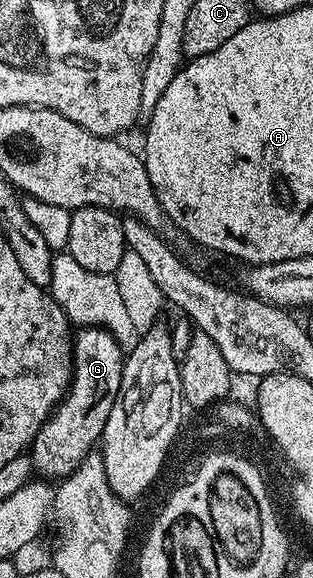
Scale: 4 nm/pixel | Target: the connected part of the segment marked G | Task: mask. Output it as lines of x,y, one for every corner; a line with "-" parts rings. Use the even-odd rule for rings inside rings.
85,327
75,332
72,345
72,381
68,384
68,392
65,393
60,404
52,410
52,416
42,425
42,429
38,429
30,448
32,470
37,476
48,481
53,481
52,479
61,481
67,478
78,470
83,459
103,440
110,409
116,404
116,399
122,390
122,369
125,358
125,348
121,347
120,342
104,328

